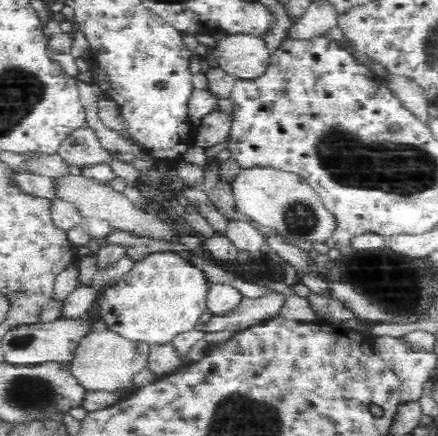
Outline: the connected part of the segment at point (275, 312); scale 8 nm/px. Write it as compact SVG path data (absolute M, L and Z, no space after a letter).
M281 293L265 294L257 298L244 297L235 311L212 316L206 323L198 323L195 328L204 334L220 332L228 328L241 331L246 327L280 316L286 297Z

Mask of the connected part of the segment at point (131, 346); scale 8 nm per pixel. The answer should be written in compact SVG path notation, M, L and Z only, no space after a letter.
M108 328L104 331L92 331L91 335L78 343L68 370L85 391L118 391L130 386L136 374L148 369L149 350L148 343L128 340Z

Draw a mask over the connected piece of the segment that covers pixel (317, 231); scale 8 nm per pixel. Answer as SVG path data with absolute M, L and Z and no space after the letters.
M253 167L242 169L232 180L231 186L232 197L234 197L235 202L234 208L259 222L262 226L274 228L278 234L294 236L313 243L325 241L334 230L334 217L326 210L316 191L302 180L301 176L268 167Z

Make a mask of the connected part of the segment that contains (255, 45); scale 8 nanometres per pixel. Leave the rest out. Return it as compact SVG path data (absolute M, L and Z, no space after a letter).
M248 35L225 36L217 40L215 47L210 52L210 58L215 66L220 68L225 75L240 80L260 78L268 68L270 57L271 50L266 47L264 39Z

